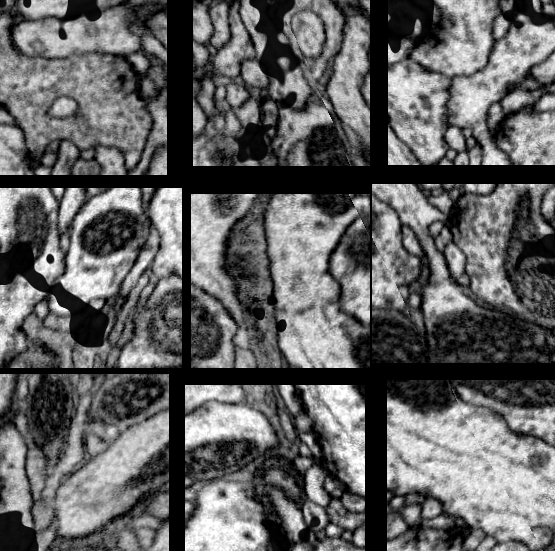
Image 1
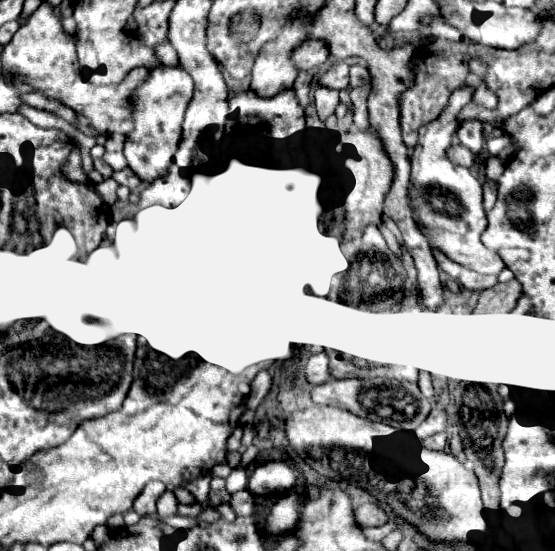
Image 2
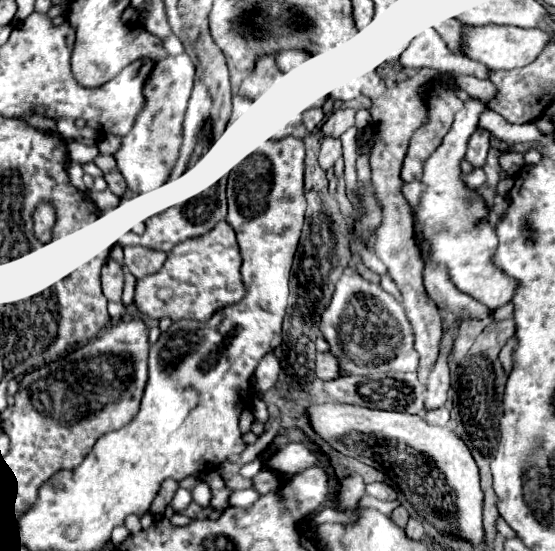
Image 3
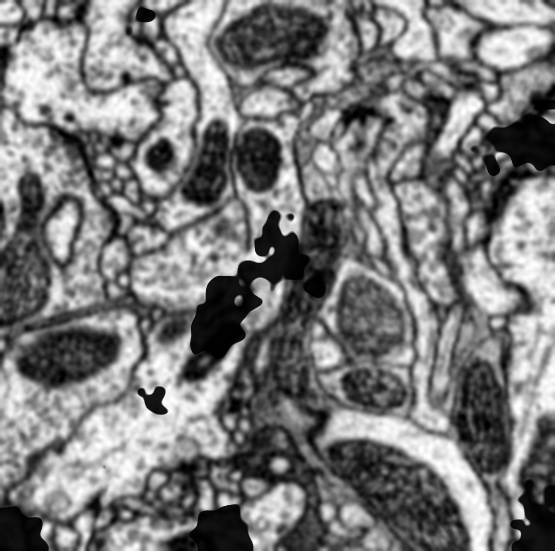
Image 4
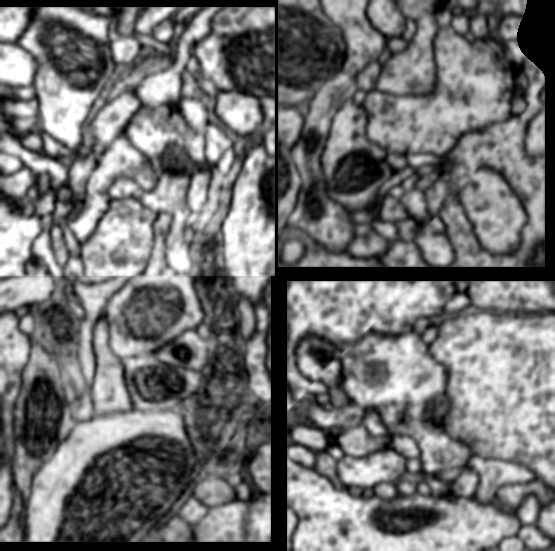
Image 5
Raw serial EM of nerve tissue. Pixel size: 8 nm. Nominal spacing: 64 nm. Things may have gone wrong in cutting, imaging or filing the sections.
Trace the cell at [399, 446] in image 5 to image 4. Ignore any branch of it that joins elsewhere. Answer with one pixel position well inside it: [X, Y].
[155, 480]

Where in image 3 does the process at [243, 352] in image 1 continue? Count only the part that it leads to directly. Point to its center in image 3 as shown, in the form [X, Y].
[327, 365]

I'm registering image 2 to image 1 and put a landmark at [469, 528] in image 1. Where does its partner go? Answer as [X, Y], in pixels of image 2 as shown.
[109, 528]

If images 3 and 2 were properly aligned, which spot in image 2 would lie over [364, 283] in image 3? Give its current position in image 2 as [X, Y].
[372, 229]

